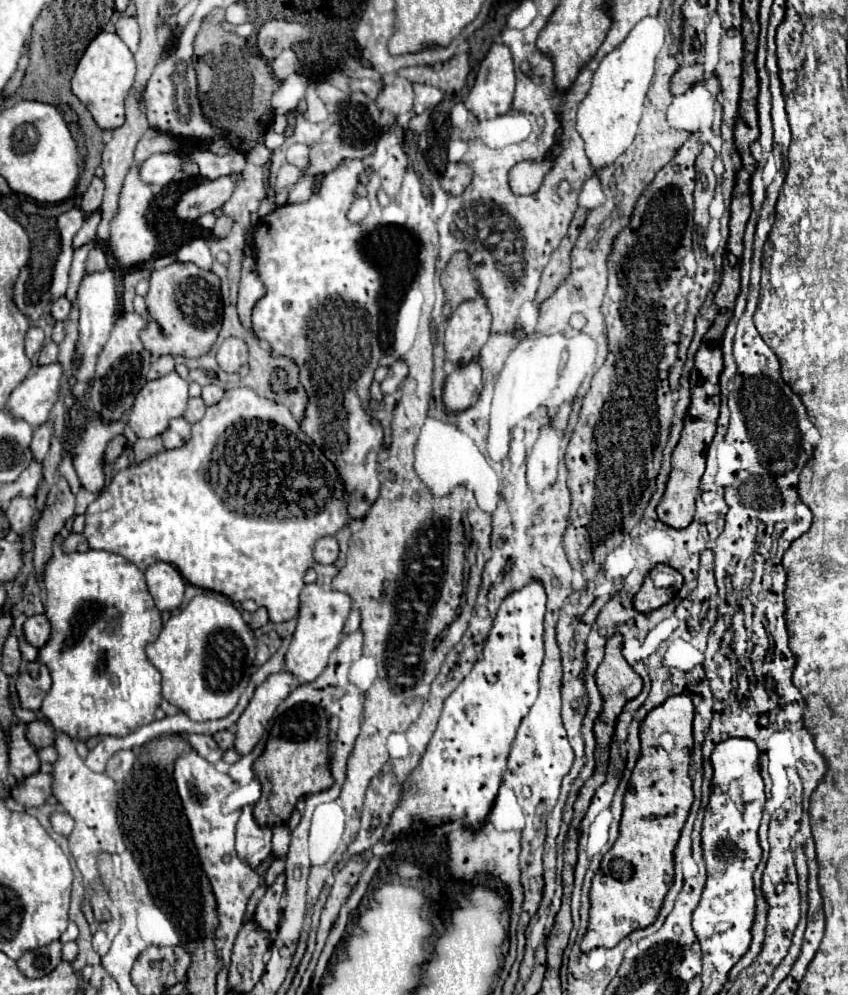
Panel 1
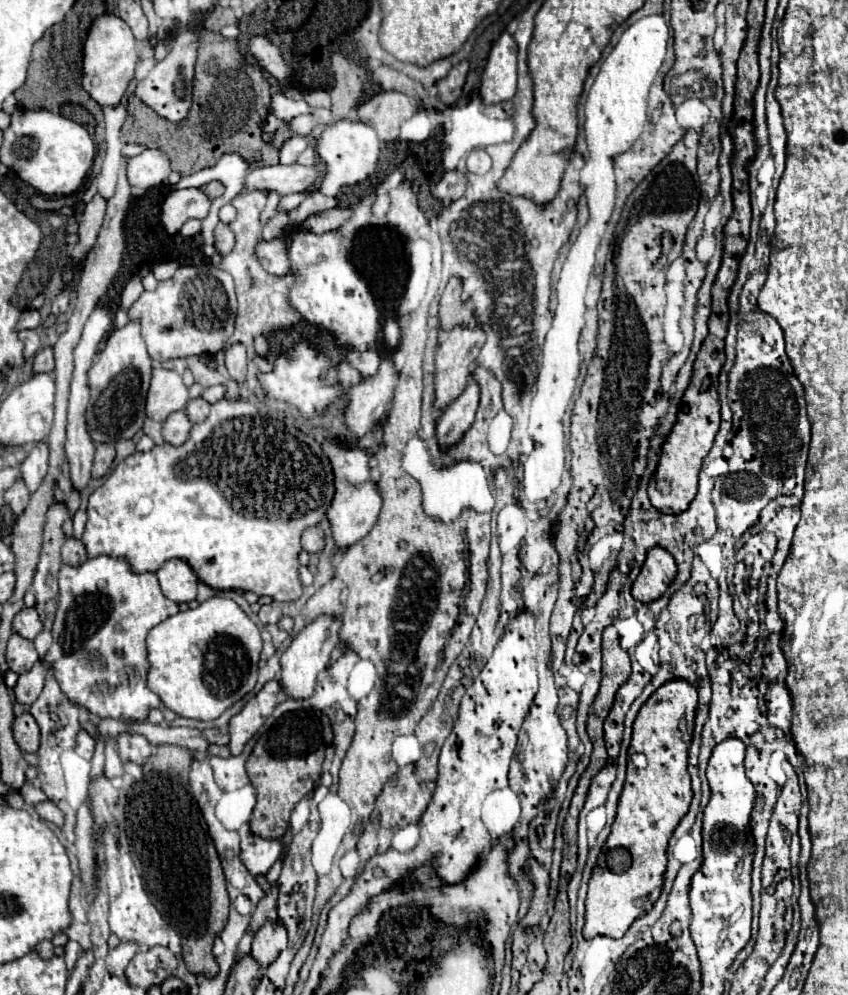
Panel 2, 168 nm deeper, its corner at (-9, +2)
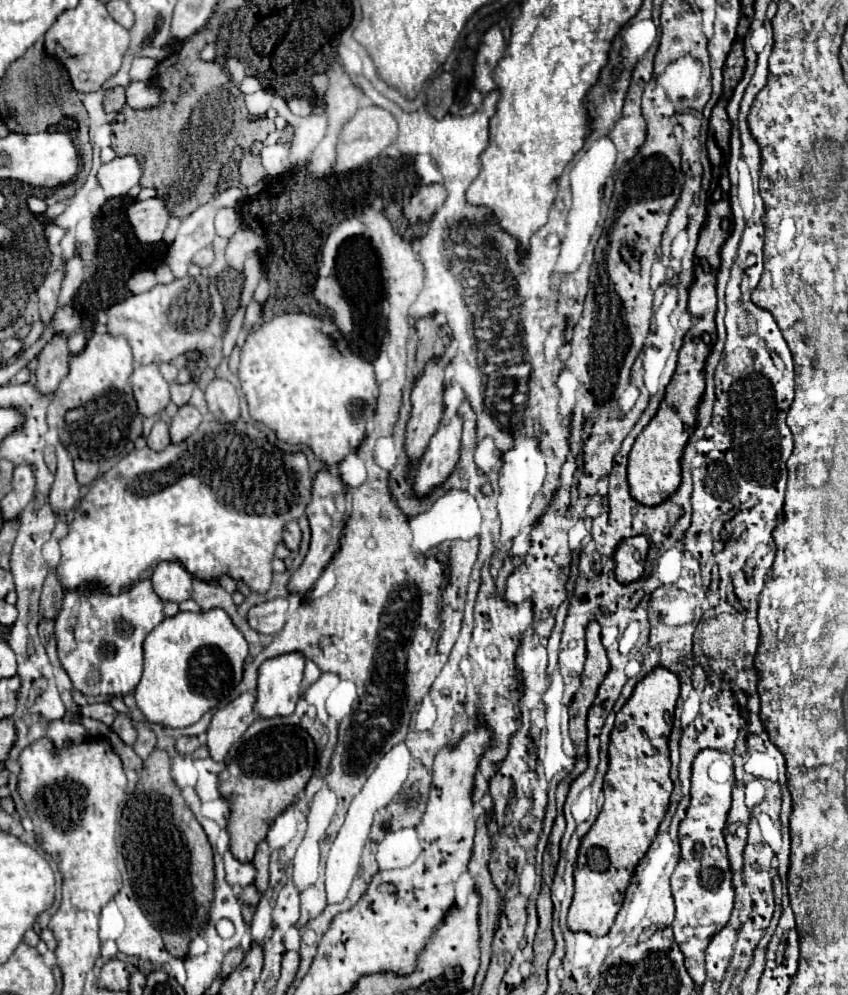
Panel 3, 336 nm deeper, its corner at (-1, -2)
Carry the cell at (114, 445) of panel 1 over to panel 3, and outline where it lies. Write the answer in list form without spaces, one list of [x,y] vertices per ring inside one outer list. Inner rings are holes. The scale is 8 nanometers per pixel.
[[[73,460],[73,466],[75,466],[75,474],[77,474],[77,482],[81,486],[93,482],[97,478],[97,472],[99,472],[99,464],[95,462],[85,462],[85,460]]]

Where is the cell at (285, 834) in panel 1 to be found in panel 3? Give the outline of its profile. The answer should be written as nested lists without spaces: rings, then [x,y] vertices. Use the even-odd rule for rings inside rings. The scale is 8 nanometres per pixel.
[[[253,884],[243,888],[241,894],[237,894],[237,900],[241,900],[241,904],[251,904],[251,906],[255,906],[259,902],[259,898],[261,898],[261,894],[257,892],[257,888]]]

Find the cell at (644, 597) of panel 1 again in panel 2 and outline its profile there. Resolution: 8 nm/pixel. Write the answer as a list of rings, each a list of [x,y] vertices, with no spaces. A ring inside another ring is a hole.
[[[659,546],[651,548],[647,552],[647,560],[641,568],[641,574],[633,584],[633,598],[643,604],[661,598],[669,588],[669,584],[675,580],[675,576],[677,564],[673,556]]]

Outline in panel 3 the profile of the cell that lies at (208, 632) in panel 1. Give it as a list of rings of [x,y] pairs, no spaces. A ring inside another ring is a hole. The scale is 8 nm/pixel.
[[[215,608],[209,612],[179,612],[173,618],[165,618],[147,638],[145,638],[145,670],[133,690],[135,706],[143,712],[147,722],[165,724],[169,728],[185,728],[195,724],[209,708],[217,706],[221,700],[229,698],[231,690],[241,682],[243,662],[247,658],[247,642],[243,634],[233,626],[231,618]]]

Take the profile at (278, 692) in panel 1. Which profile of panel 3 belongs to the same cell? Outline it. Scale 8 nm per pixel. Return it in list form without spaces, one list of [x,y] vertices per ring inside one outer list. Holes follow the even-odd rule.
[[[245,692],[213,714],[211,724],[207,728],[207,750],[215,762],[221,762],[225,758],[233,742],[237,742],[249,728],[249,724],[255,720],[253,706],[255,696]]]

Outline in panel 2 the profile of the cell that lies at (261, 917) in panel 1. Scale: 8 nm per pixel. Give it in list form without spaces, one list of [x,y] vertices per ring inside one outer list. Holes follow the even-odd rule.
[[[267,920],[255,932],[251,956],[261,966],[267,966],[267,964],[271,964],[279,956],[279,952],[283,948],[287,948],[287,930],[285,930],[285,926],[281,926],[277,920]]]

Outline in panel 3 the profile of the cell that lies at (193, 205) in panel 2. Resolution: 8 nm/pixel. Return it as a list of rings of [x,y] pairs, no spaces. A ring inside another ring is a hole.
[[[159,198],[137,200],[127,210],[127,220],[133,226],[135,238],[141,242],[159,242],[169,220],[169,210]]]

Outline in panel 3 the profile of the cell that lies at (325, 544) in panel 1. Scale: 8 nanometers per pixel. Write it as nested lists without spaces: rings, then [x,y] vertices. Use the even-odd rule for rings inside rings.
[[[289,522],[285,526],[285,546],[289,550],[299,550],[299,542],[301,542],[301,530],[299,530],[299,524],[297,522]]]

